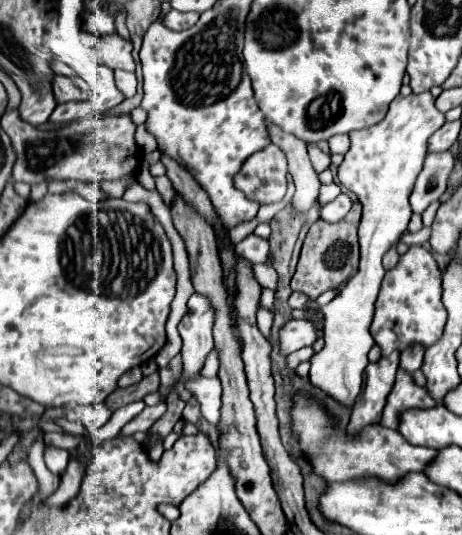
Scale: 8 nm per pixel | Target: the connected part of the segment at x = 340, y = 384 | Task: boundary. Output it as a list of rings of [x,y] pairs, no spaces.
[[[430,92],[396,96],[378,124],[352,130],[350,150],[344,156],[344,162],[338,168],[340,184],[350,190],[358,202],[362,202],[362,222],[358,228],[360,236],[360,268],[358,272],[344,284],[338,296],[320,308],[326,318],[324,324],[324,348],[312,356],[310,380],[314,386],[322,388],[336,400],[346,406],[352,406],[356,396],[362,390],[362,374],[368,366],[368,352],[374,346],[374,338],[370,334],[370,324],[374,316],[374,302],[378,298],[380,282],[384,278],[382,256],[388,248],[400,238],[406,230],[412,208],[410,194],[420,174],[420,166],[428,154],[430,136],[444,126],[446,118],[434,106],[436,98]]]

